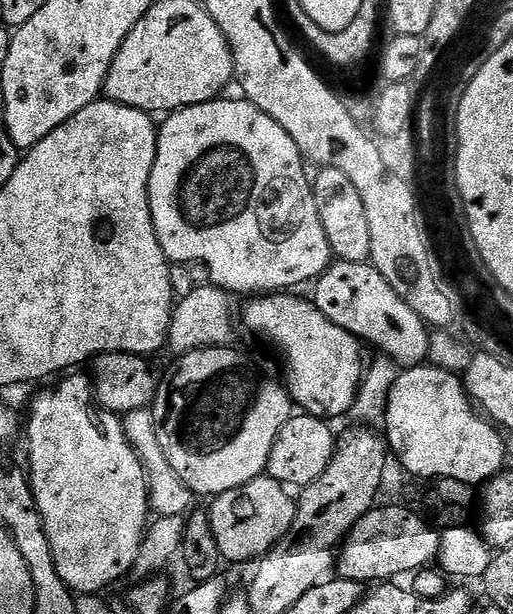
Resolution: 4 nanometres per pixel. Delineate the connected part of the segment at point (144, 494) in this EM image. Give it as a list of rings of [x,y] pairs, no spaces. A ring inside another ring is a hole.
[[[65,375],[54,389],[45,389],[29,409],[23,437],[29,444],[29,485],[51,543],[55,571],[67,588],[77,595],[97,595],[113,585],[137,562],[139,547],[151,521],[149,481],[137,453],[125,434],[122,418],[97,404],[93,382],[88,376]]]

